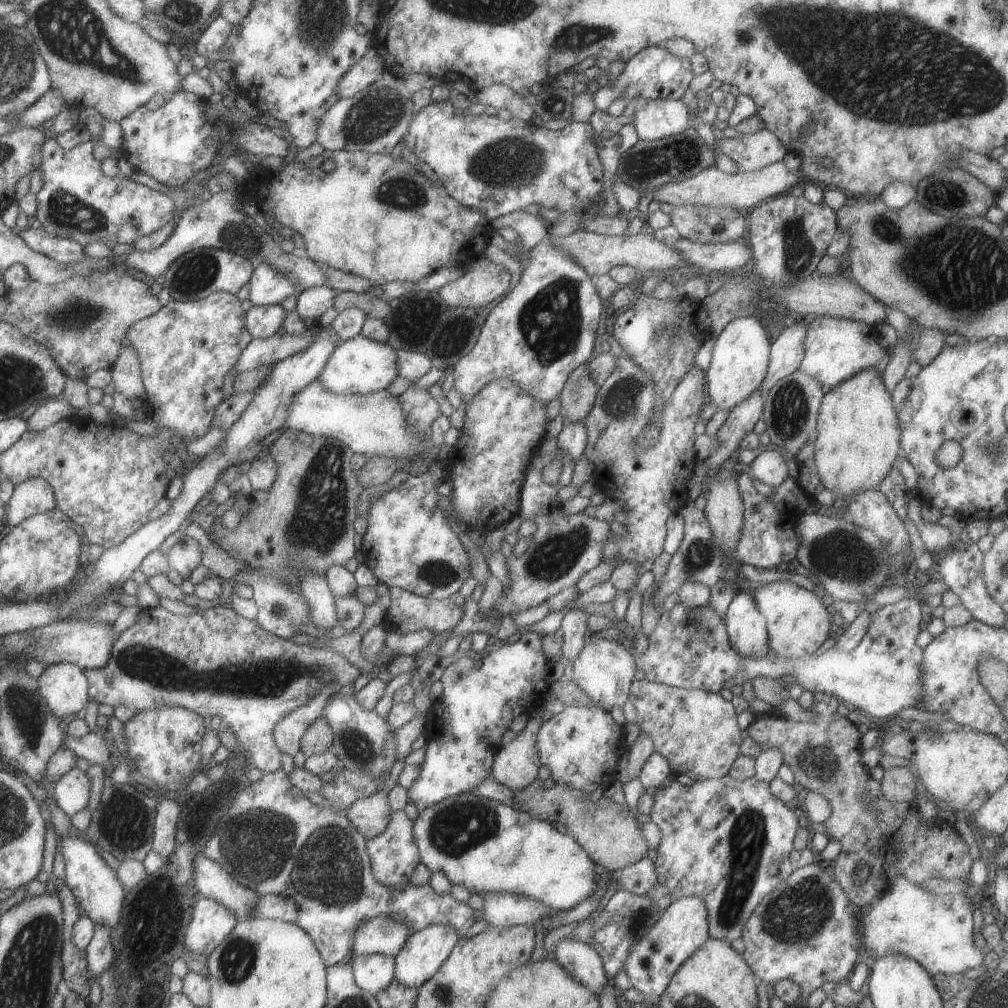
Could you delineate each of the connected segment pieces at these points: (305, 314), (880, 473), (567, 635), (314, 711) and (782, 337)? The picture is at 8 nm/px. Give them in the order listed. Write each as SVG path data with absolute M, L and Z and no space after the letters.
M325 286L305 289L297 294L294 310L297 311L301 320L309 323L332 306L335 293L333 288Z
M876 369L862 370L824 393L818 408L815 434L813 458L816 475L827 490L841 497L850 497L859 491L878 488L883 477L896 465L901 448L898 418L891 407L890 394Z
M579 609L567 611L560 622L562 644L560 645L561 663L573 662L585 643L587 614Z
M335 684L325 685L306 705L291 711L275 724L272 730L275 744L281 753L293 756L300 750L300 740L306 728L324 714L324 706L330 694L337 692Z
M806 321L801 324L784 327L776 340L770 344L770 355L768 358L768 370L760 384L760 394L765 398L766 392L780 379L797 370L804 353L804 336L806 334Z

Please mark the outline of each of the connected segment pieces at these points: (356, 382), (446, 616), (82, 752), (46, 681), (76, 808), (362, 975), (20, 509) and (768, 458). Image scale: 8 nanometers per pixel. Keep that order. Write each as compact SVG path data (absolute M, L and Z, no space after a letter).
M360 334L353 338L339 341L324 362L316 380L323 390L334 395L364 395L386 386L397 376L396 354L388 343L378 343Z
M397 587L389 588L390 603L387 607L385 621L389 624L389 629L392 629L398 636L415 632L415 630L430 630L434 633L440 633L444 630L452 629L455 624L461 620L465 608L455 604L450 597L441 600L427 600L421 595L416 595Z
M91 731L85 736L77 738L65 735L64 746L70 748L78 757L87 759L92 764L101 764L108 770L110 769L111 750L109 750L107 740L103 737L103 732L94 733Z
M49 665L38 679L40 695L57 718L79 714L89 703L90 682L82 666Z
M75 767L65 773L63 778L54 784L57 805L67 814L73 816L90 805L92 797L92 778L87 772Z
M354 955L349 964L358 987L372 995L383 990L395 978L394 958L389 955Z
M33 477L16 485L14 495L7 504L7 524L16 527L27 518L58 508L58 500L53 485L43 477Z
M775 448L760 452L753 462L750 462L748 470L751 478L770 487L781 484L788 477L783 455Z

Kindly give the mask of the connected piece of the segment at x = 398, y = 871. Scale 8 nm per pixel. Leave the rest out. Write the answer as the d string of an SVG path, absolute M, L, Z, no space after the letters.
M403 809L391 811L383 832L365 840L373 878L379 881L379 884L395 890L403 890L405 885L410 882L410 874L413 869L420 862L420 856L412 837L412 820L407 818Z

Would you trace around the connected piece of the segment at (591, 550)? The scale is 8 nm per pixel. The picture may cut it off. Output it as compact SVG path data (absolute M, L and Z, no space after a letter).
M537 450L537 458L531 462L531 468L524 474L520 488L519 512L521 520L533 519L536 531L532 534L529 546L516 557L513 554L505 560L507 585L502 586L502 591L496 599L493 608L488 612L488 618L500 619L505 614L511 615L519 610L533 608L545 602L557 592L573 586L582 574L595 568L601 561L601 543L606 539L606 534L611 530L611 523L596 517L583 516L582 512L561 516L561 500L557 497L557 489L569 484L573 472L573 462L567 453L552 452L559 455L561 468L556 483L549 484L542 479L542 468L546 455L543 450Z

